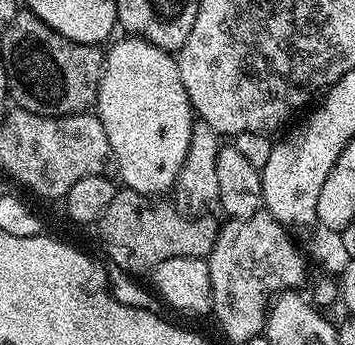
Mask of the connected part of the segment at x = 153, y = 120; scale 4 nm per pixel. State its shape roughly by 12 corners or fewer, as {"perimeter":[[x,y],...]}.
{"perimeter":[[105,52],[95,114],[120,183],[177,183],[195,113],[174,53]]}

